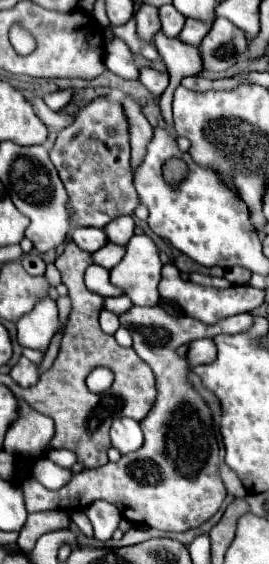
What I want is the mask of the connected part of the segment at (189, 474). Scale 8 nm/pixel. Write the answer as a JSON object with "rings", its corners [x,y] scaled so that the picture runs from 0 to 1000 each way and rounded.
{"rings":[[[494,543],[465,557],[442,560],[442,571],[457,582],[472,582],[487,589],[494,621],[509,624],[509,631],[524,638],[539,638],[539,645],[554,645],[554,652],[576,663],[584,706],[576,706],[576,716],[554,727],[554,734],[524,745],[524,759],[539,766],[539,787],[509,798],[509,805],[472,805],[472,816],[457,812],[442,819],[405,819],[375,830],[338,830],[338,833],[309,833],[301,840],[279,840],[271,851],[257,851],[257,858],[219,869],[219,876],[160,865],[123,848],[93,851],[86,855],[93,901],[108,911],[160,908],[160,904],[204,904],[204,901],[219,901],[219,894],[227,894],[227,901],[294,904],[294,901],[323,901],[346,887],[405,887],[413,894],[428,894],[450,904],[465,922],[480,922],[494,929],[546,929],[517,933],[524,940],[550,940],[554,933],[584,936],[584,940],[613,940],[613,943],[688,943],[688,940],[732,936],[755,926],[770,926],[822,901],[822,894],[836,887],[829,876],[844,879],[844,872],[814,848],[814,787],[807,787],[807,773],[784,759],[784,730],[762,720],[762,713],[747,709],[747,702],[695,677],[695,663],[703,663],[695,642],[688,642],[688,635],[665,635],[651,628],[651,621],[680,610],[732,603],[732,599],[792,599],[807,592],[903,589],[911,582],[926,582],[941,574],[941,560],[933,557],[874,557],[874,560],[829,564],[799,574],[755,574],[703,560],[636,560],[591,543],[561,543],[561,546],[554,543]]]}

